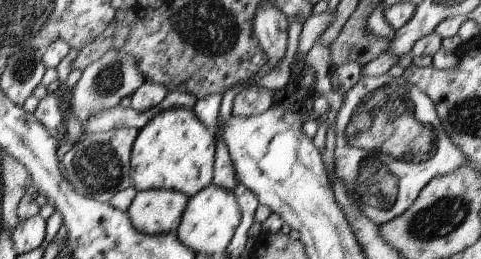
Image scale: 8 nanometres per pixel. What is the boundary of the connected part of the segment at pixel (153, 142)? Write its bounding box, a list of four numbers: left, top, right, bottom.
[130,108,216,198]

